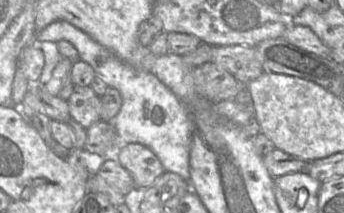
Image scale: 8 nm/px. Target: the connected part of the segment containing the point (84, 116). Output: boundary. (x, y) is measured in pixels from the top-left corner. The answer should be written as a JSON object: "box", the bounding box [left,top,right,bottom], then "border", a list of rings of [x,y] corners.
{"box":[68,86,101,128],"border":[[[75,86],[68,100],[71,118],[84,128],[101,121],[101,100],[90,86]]]}

